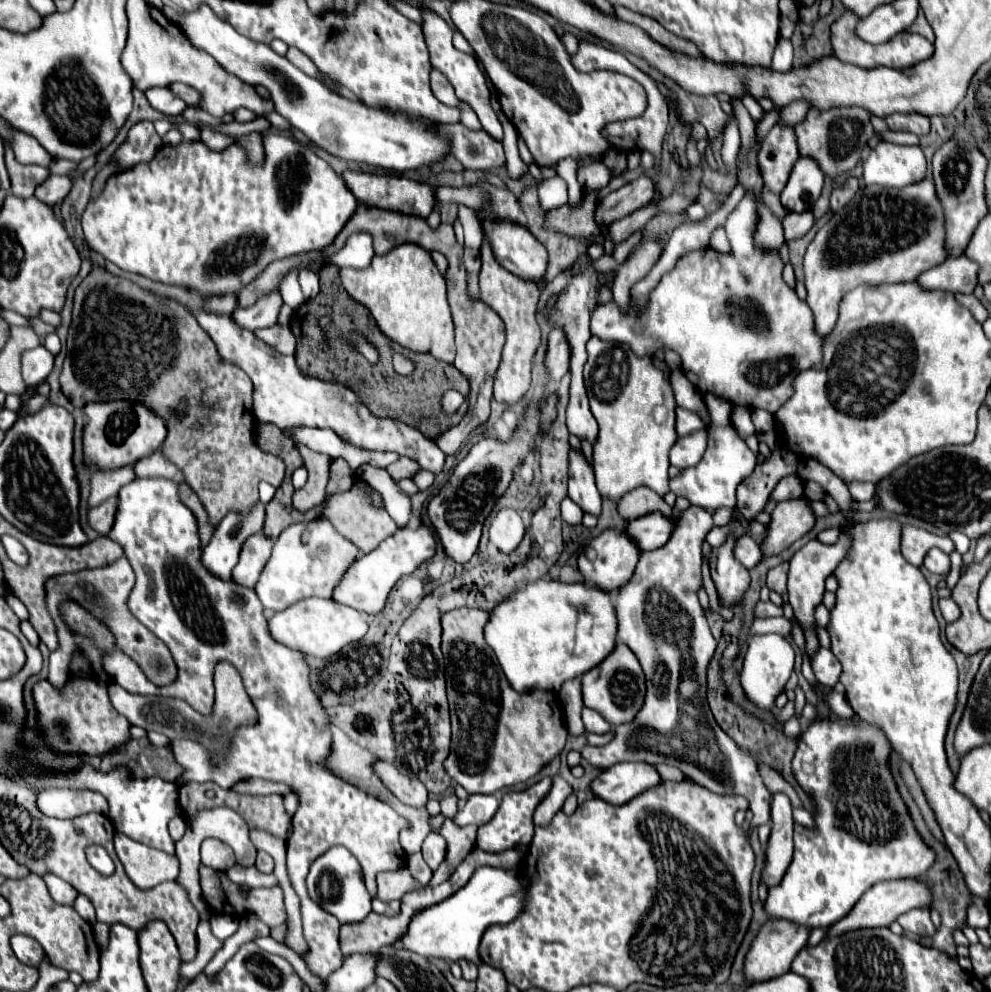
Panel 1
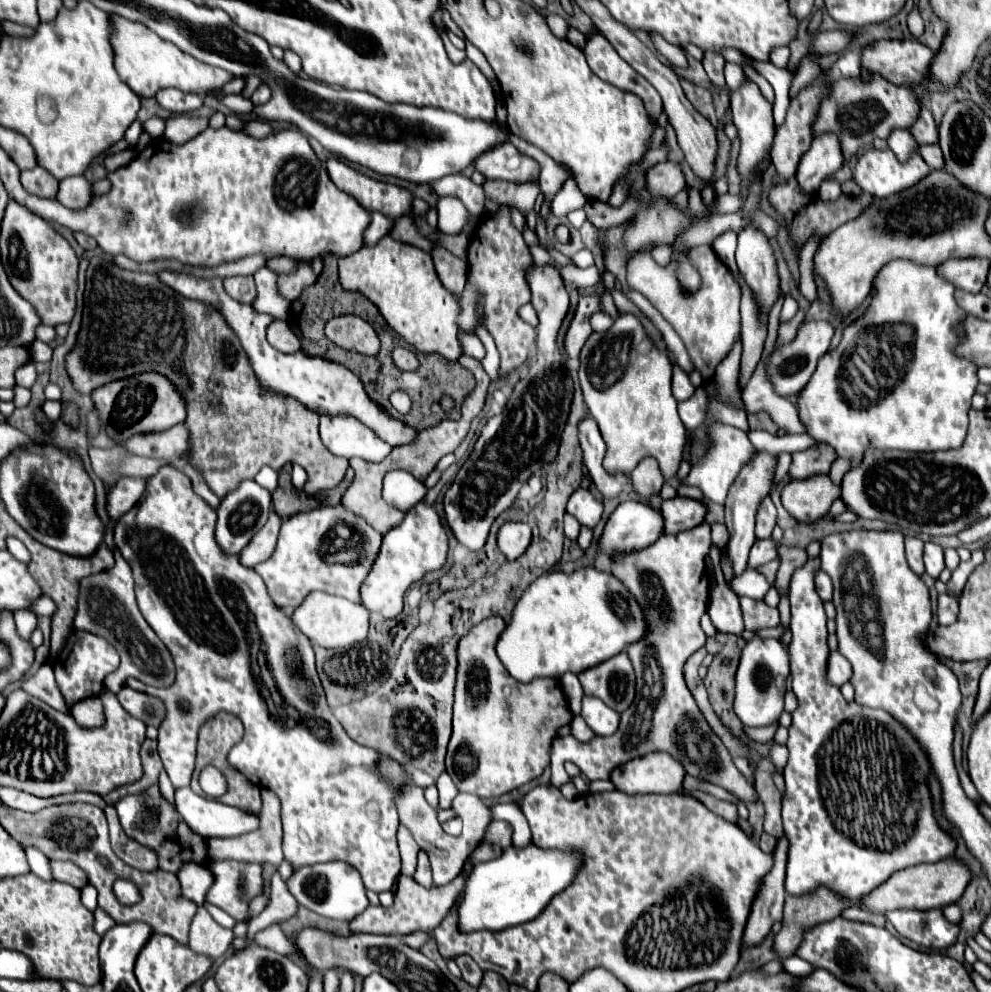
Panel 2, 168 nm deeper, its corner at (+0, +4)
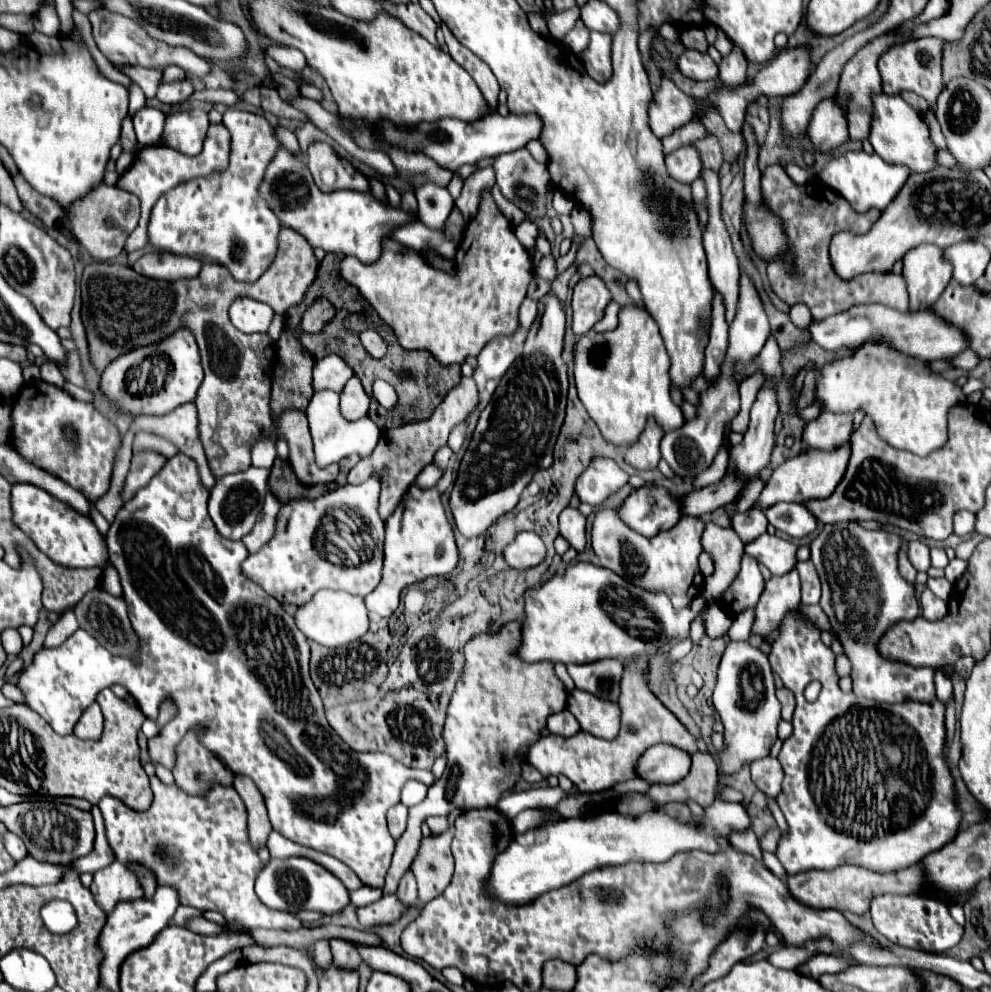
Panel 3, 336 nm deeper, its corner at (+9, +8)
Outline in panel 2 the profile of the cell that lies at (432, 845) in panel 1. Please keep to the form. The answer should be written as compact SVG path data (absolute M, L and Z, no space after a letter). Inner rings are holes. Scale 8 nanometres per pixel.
M419 852L419 862L417 862L417 870L413 874L413 880L425 888L431 888L433 886L433 880L431 880L431 868L429 868L429 860L425 856L425 852Z

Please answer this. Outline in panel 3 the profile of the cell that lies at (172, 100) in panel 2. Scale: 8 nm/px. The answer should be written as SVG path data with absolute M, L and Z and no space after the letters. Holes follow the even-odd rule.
M184 80L184 82L172 82L172 84L162 84L156 92L156 98L164 104L178 104L178 102L184 102L192 96L194 88L190 84L190 80Z

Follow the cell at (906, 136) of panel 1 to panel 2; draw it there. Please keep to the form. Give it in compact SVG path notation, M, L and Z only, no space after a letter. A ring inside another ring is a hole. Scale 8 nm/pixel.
M919 146L919 152L931 170L939 170L945 166L945 160L943 160L939 146Z

